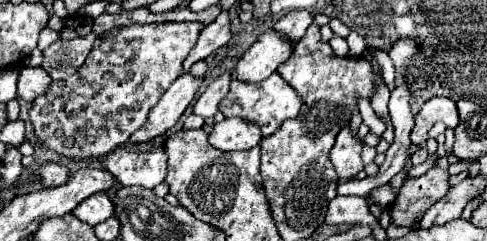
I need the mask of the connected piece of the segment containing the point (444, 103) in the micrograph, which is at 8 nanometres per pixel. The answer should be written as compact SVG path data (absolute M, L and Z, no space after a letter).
M435 96L431 100L427 100L421 108L421 112L415 118L415 126L411 130L411 142L413 144L423 144L427 140L427 132L429 128L437 122L443 120L449 128L457 128L459 126L459 112L457 112L457 104L451 98L445 96Z

